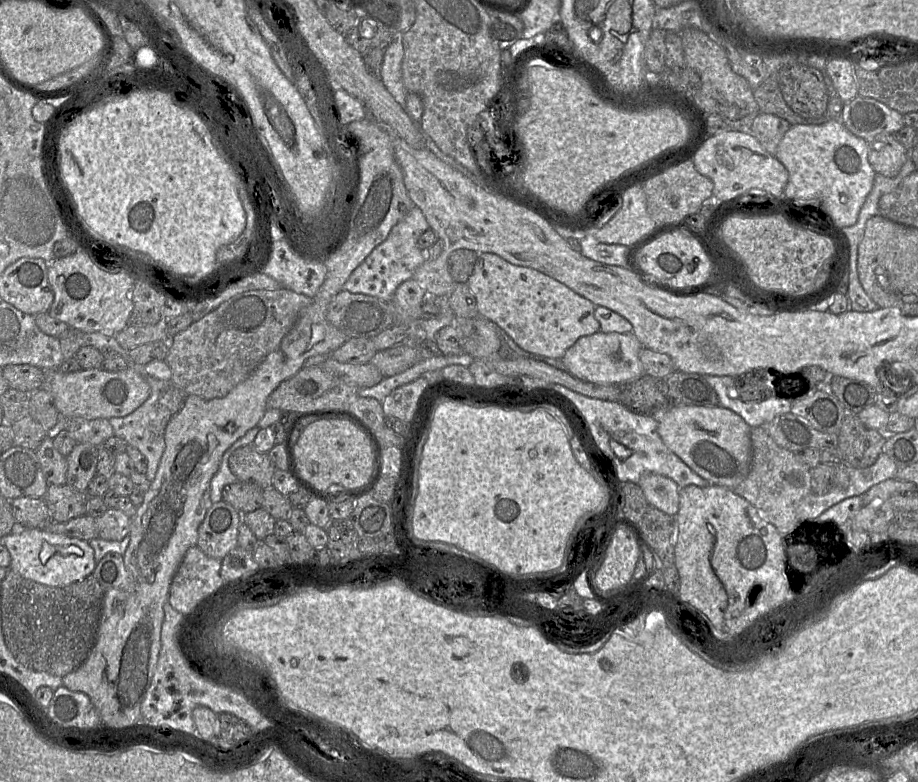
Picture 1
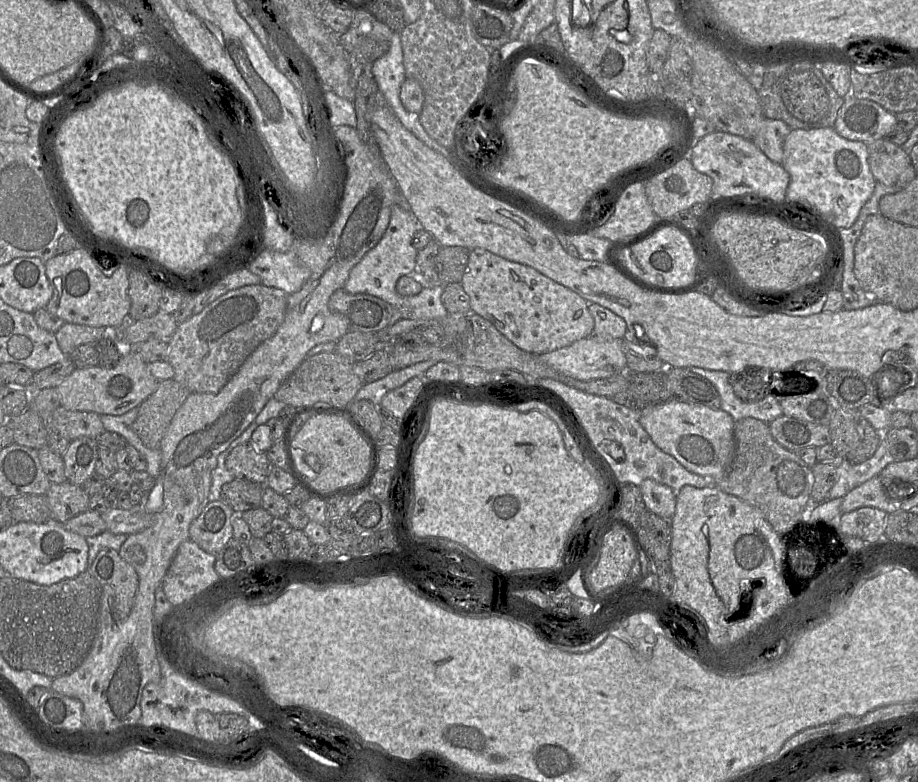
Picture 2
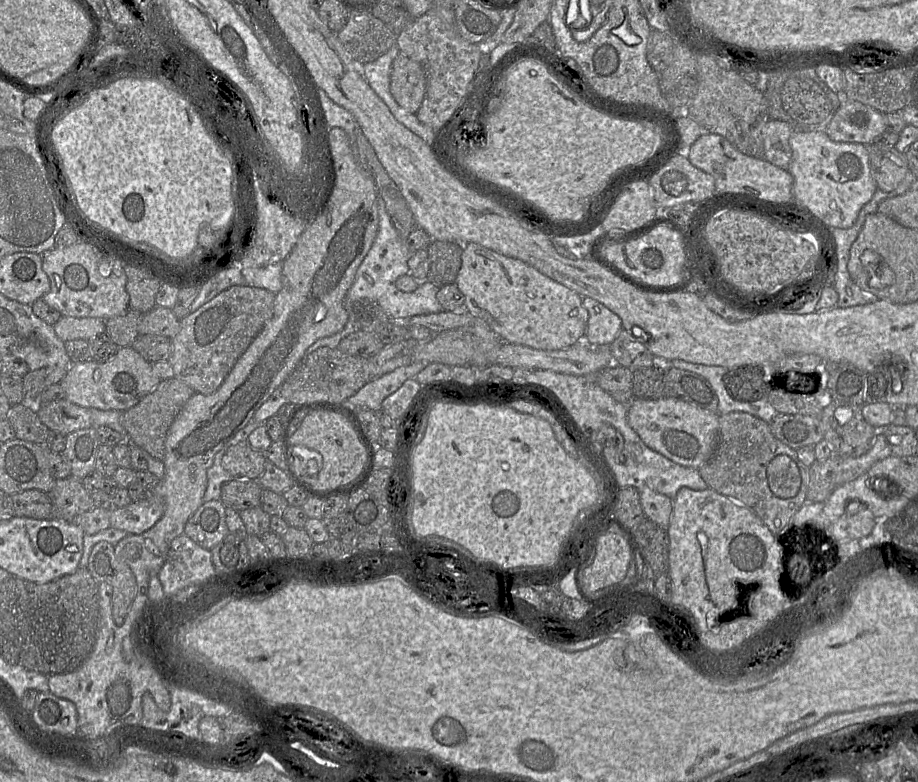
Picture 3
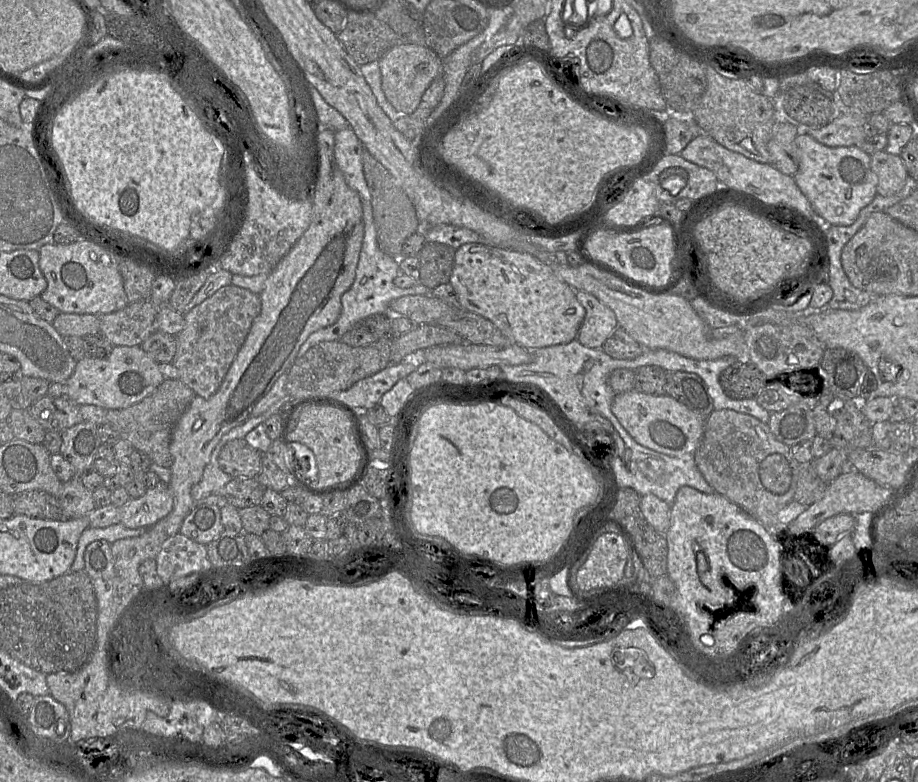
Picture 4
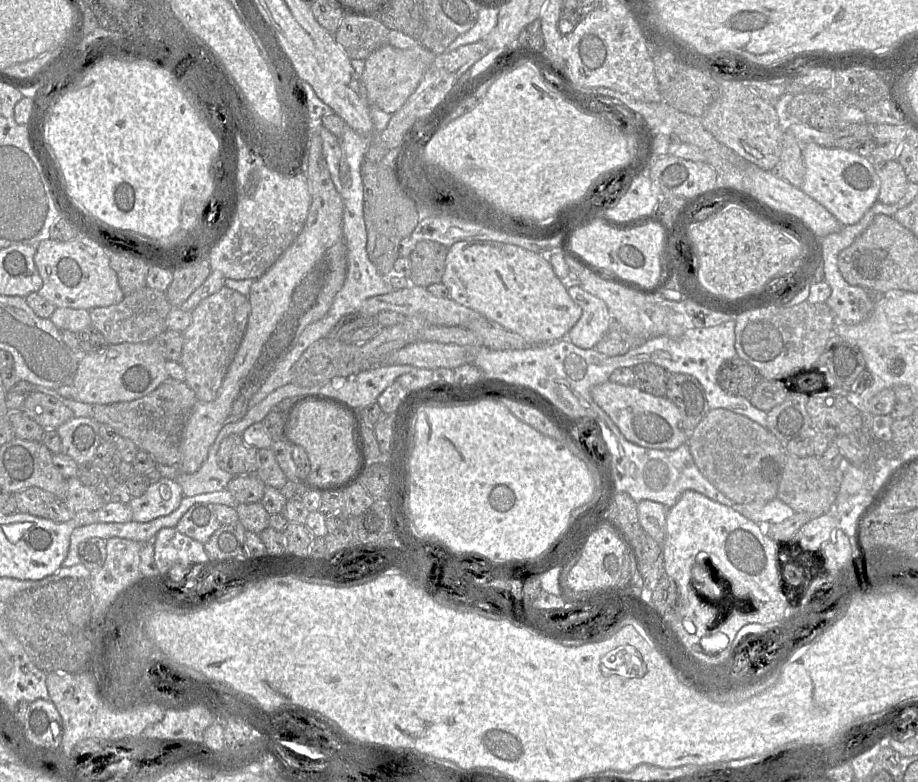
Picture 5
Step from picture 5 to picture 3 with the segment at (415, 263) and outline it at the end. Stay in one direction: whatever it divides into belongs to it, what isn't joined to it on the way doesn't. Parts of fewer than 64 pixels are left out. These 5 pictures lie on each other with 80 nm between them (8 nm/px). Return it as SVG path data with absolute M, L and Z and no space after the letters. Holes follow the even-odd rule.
M432 241L427 248L429 272L426 280L438 287L455 283L462 265L462 253L466 244L468 243Z

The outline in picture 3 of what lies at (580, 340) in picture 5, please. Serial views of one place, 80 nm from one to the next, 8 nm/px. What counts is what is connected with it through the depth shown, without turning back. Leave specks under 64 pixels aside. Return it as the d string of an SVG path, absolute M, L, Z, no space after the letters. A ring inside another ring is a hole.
M582 298L583 306L589 313L583 341L594 347L609 347L622 330L620 317L597 300Z

